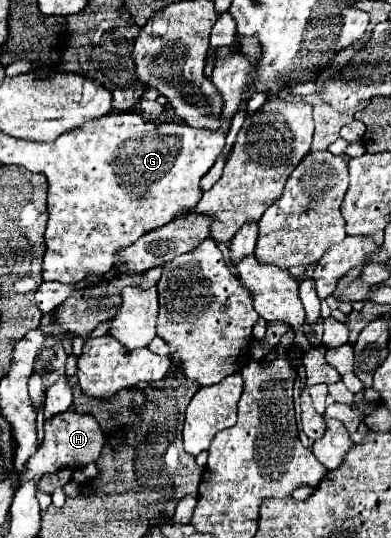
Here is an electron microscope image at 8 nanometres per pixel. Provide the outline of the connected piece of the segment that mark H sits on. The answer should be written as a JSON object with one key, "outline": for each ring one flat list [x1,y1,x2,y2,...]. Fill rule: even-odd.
{"outline":[[63,411,59,417,45,419,45,439,39,447,39,451,27,461,27,473,25,477,19,477,19,483,25,479,41,479,45,473,55,473,59,469,83,469,87,463,97,461,103,443,105,443,105,433,99,427,97,419,91,415,79,415,75,411]]}

